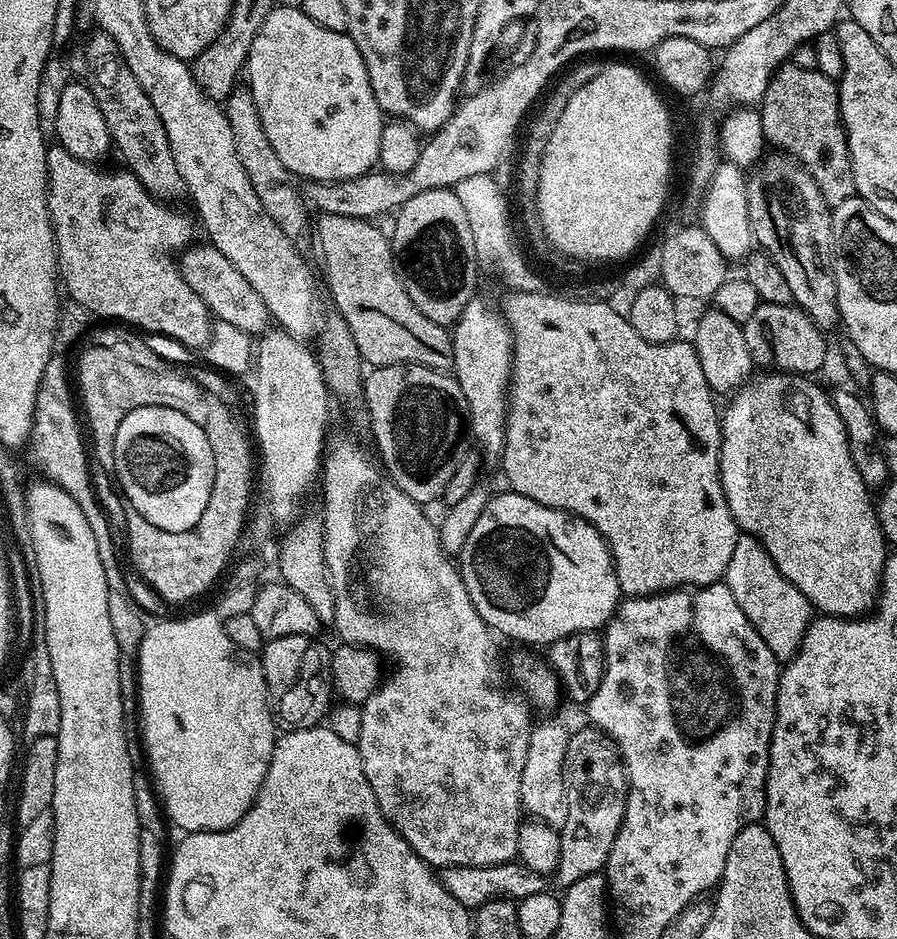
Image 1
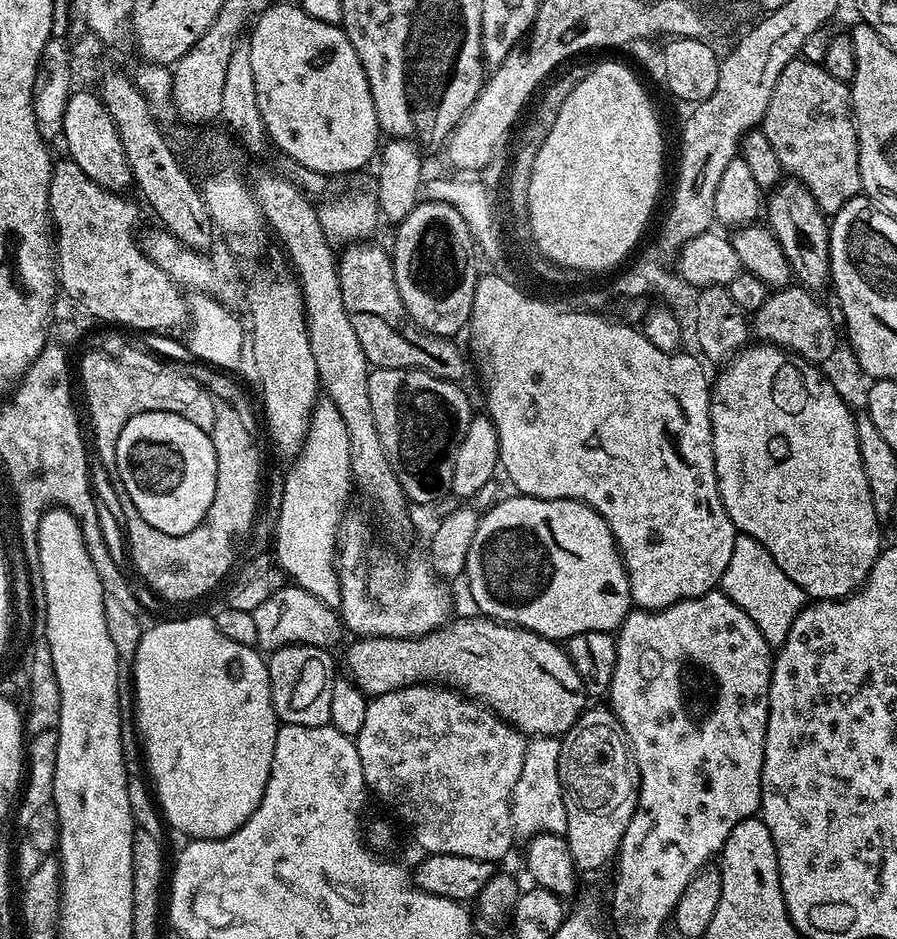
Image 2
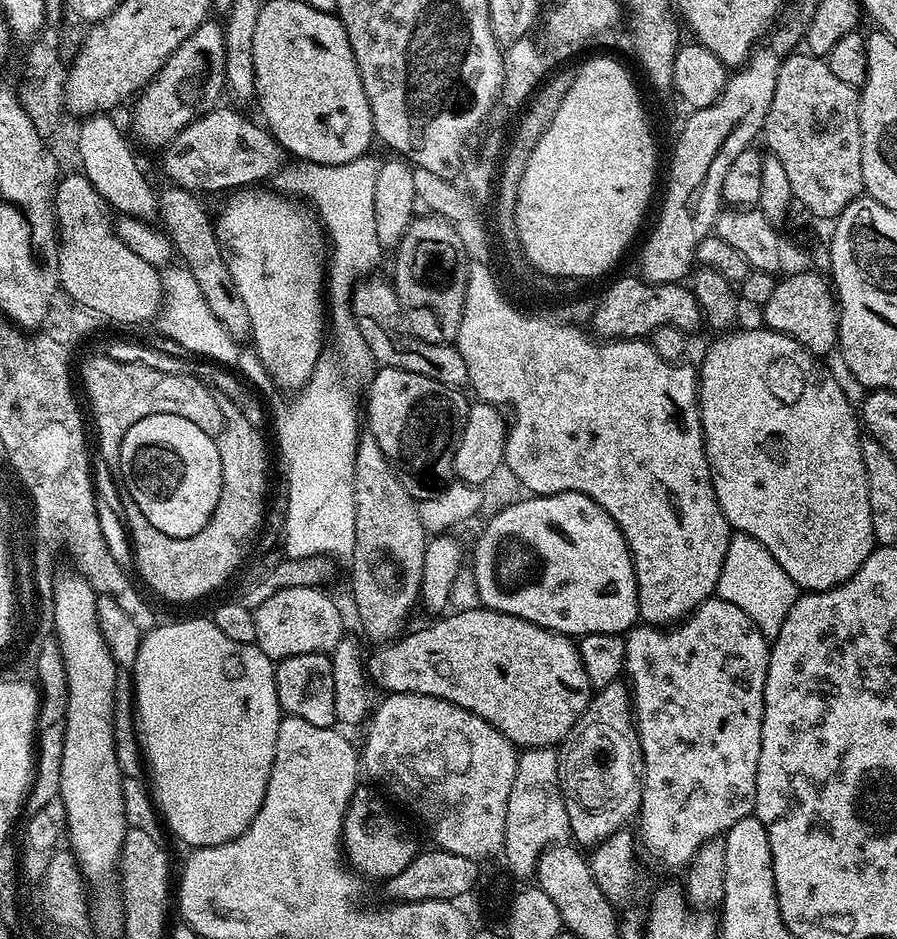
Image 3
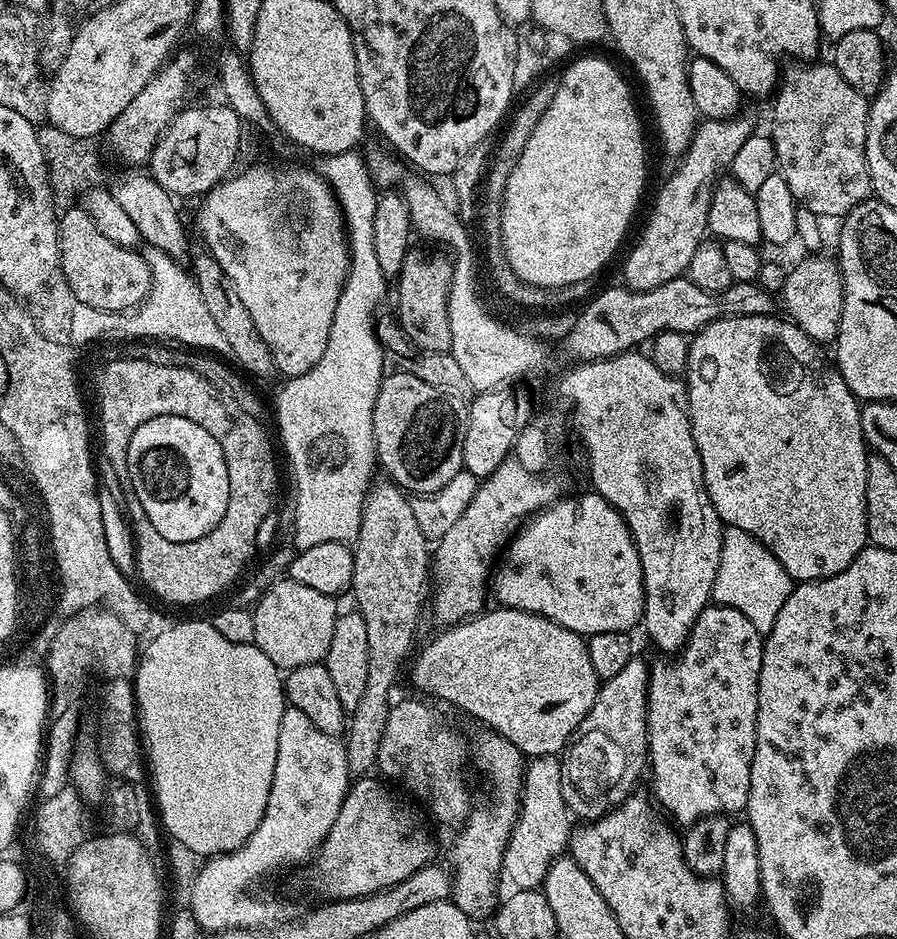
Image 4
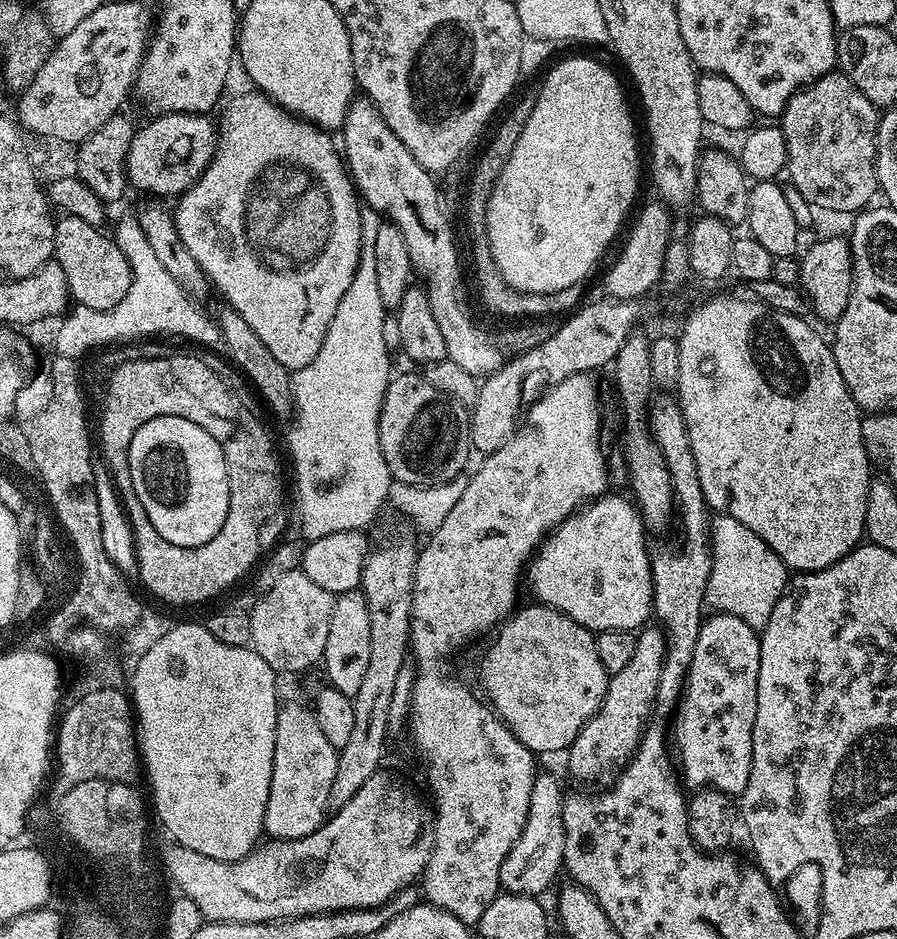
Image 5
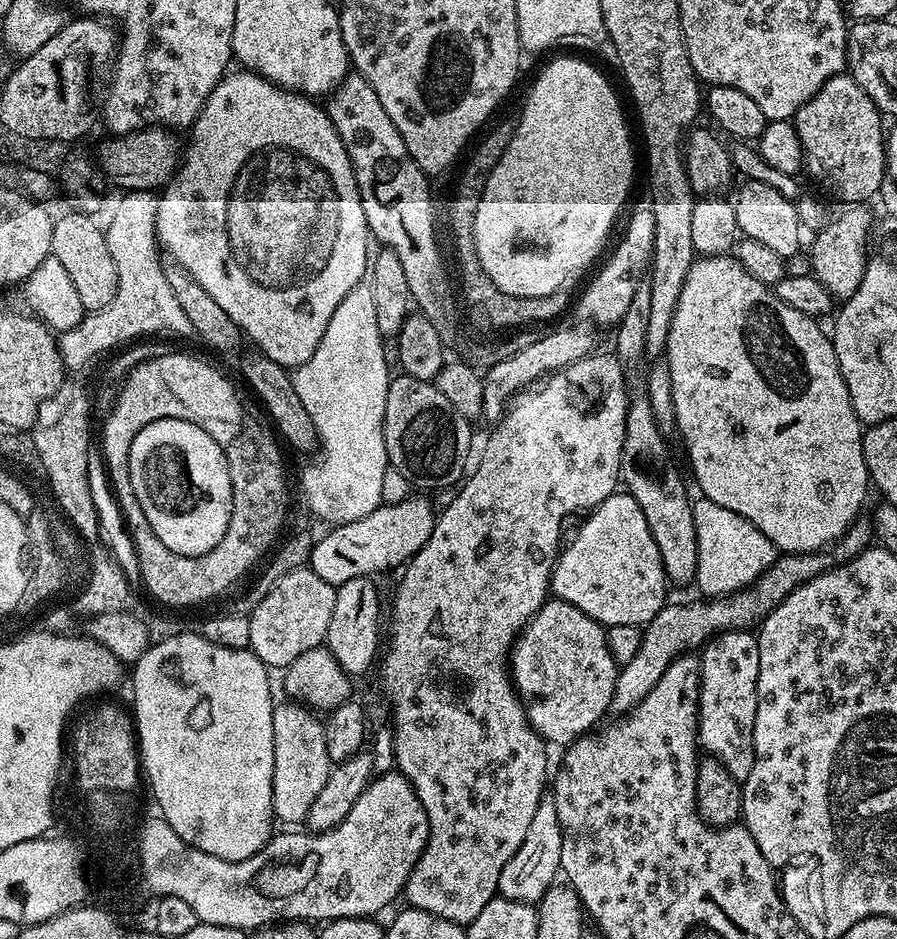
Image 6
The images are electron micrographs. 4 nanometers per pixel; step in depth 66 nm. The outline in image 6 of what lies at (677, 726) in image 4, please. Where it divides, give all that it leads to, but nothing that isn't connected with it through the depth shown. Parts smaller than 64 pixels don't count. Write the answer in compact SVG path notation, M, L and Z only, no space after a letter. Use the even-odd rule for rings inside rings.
M737 630L734 632L721 632L718 636L713 636L707 644L704 645L699 653L700 661L700 715L698 717L698 744L701 749L704 748L709 757L715 758L730 770L730 774L735 780L744 781L750 778L750 770L754 770L754 714L758 710L758 642L756 636L748 630Z

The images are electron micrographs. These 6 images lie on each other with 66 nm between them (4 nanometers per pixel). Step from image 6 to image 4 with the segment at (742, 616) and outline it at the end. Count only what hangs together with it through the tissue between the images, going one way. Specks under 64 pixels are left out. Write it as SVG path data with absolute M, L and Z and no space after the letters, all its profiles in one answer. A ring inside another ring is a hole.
M634 658L625 668L609 680L603 681L594 698L594 706L582 718L571 740L560 756L562 770L562 794L566 798L569 813L577 821L591 822L617 808L621 802L637 791L640 775L645 775L648 764L648 678L649 661Z

